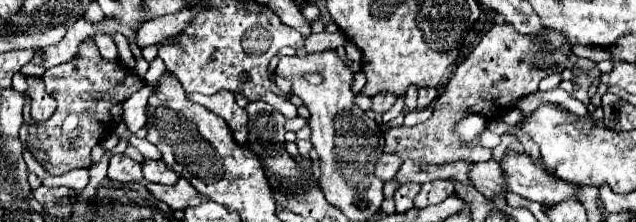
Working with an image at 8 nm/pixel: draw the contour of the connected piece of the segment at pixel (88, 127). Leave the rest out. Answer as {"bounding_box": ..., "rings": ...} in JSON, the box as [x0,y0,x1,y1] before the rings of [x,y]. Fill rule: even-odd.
{"bounding_box":[19,37,143,175],"rings":[[[93,37],[85,39],[79,45],[77,55],[69,63],[47,69],[41,75],[47,95],[57,101],[57,111],[45,123],[29,125],[23,123],[19,129],[19,139],[27,151],[41,149],[45,153],[45,171],[49,175],[63,175],[71,169],[91,165],[91,149],[107,139],[113,131],[115,119],[111,115],[113,105],[125,103],[131,93],[137,91],[137,85],[143,85],[143,79],[129,67],[121,63],[109,63],[101,57]]]}

